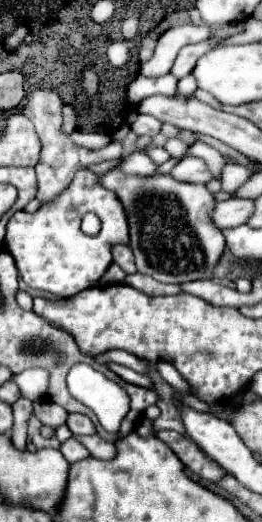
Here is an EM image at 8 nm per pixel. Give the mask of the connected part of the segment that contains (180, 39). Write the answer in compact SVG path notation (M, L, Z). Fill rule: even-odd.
M187 24L187 26L177 26L177 28L167 30L165 34L159 36L153 58L149 58L147 62L141 64L139 74L143 74L143 76L163 76L163 74L167 74L169 68L175 62L175 56L179 54L179 50L183 46L197 44L207 40L207 38L209 38L207 26Z

